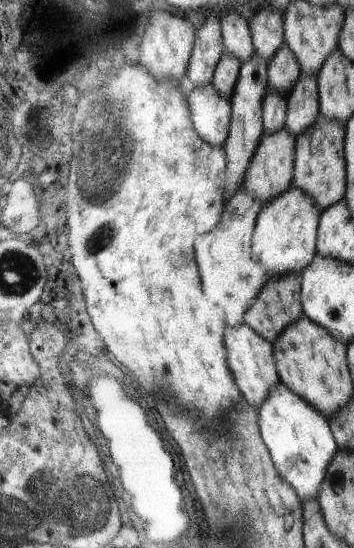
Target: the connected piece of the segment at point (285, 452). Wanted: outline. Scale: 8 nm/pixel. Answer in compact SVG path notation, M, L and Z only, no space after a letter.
M283 380L275 383L263 404L260 404L258 413L260 433L264 443L268 445L276 469L296 489L301 503L304 500L317 499L327 467L338 450L330 429L329 417L287 386Z

